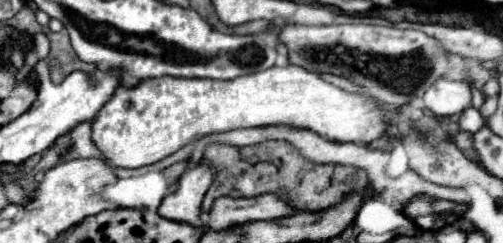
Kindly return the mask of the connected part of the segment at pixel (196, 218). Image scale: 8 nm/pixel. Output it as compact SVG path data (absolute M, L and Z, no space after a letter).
M204 163L186 171L180 177L178 191L172 195L166 195L162 199L162 205L158 207L158 215L170 217L170 221L190 221L190 225L202 225L202 199L204 199L208 187L212 185L212 179L214 179L214 169L210 165L204 165Z

